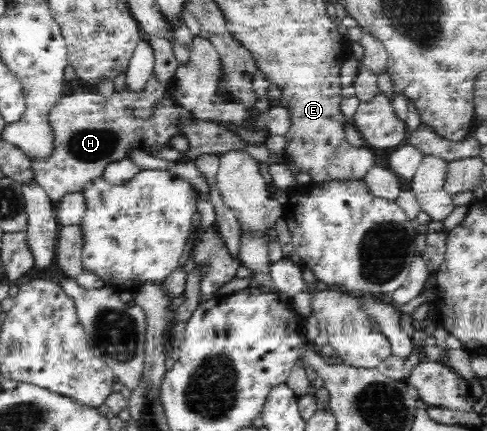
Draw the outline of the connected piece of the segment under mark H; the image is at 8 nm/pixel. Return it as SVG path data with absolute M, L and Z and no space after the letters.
M153 75L145 89L138 94L133 94L125 88L121 93L114 92L111 97L103 97L100 93L91 93L83 89L65 95L57 100L48 115L54 134L53 149L49 158L31 161L35 181L47 193L56 208L57 201L62 199L65 193L82 192L85 184L101 176L105 165L127 158L129 149L149 151L151 147L155 149L155 145L169 145L171 135L181 135L181 130L176 125L177 119L192 119L191 112L173 99L168 83L157 80Z

